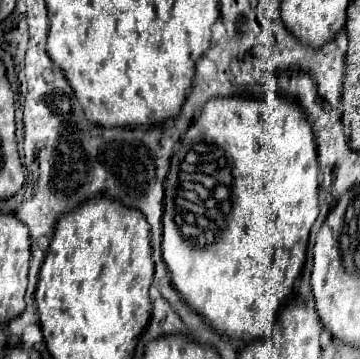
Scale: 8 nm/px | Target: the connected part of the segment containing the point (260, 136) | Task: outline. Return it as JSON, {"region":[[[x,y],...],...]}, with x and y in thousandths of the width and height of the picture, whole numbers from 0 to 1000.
{"region":[[[597,270],[564,292],[553,320],[525,348],[519,370],[508,376],[492,421],[475,437],[469,493],[458,504],[458,588],[453,588],[453,727],[464,733],[475,755],[475,788],[481,799],[508,822],[508,833],[553,872],[564,877],[581,905],[592,905],[608,928],[636,939],[664,939],[675,950],[703,950],[714,939],[731,939],[764,900],[769,866],[797,833],[797,822],[814,805],[814,783],[836,760],[836,744],[847,733],[847,699],[858,671],[864,627],[875,621],[886,599],[886,454],[881,454],[881,415],[875,415],[875,382],[864,365],[864,348],[842,315],[842,304],[797,270],[769,270],[769,287],[742,287],[719,270]]]}

